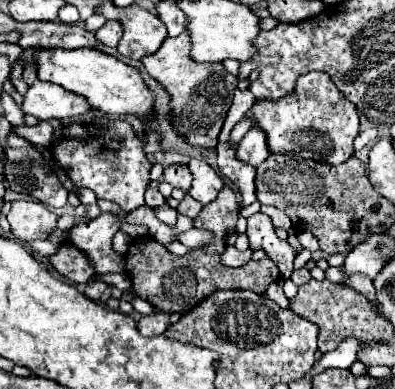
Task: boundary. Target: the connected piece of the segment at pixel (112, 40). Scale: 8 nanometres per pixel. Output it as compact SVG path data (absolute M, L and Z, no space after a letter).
M116 20L106 22L98 32L96 32L96 40L102 42L104 46L116 48L120 42L120 24L116 24Z

